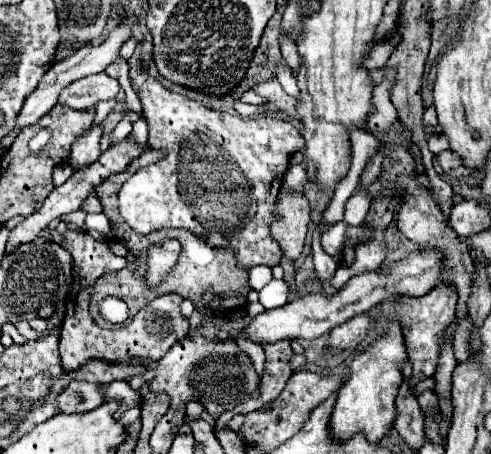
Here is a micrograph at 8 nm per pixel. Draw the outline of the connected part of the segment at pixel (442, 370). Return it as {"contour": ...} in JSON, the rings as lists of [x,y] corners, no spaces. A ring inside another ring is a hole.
{"contour":[[[444,345],[442,355],[440,355],[440,363],[436,369],[436,393],[438,395],[450,395],[452,389],[452,371],[456,367],[456,357],[452,351],[452,345]]]}

